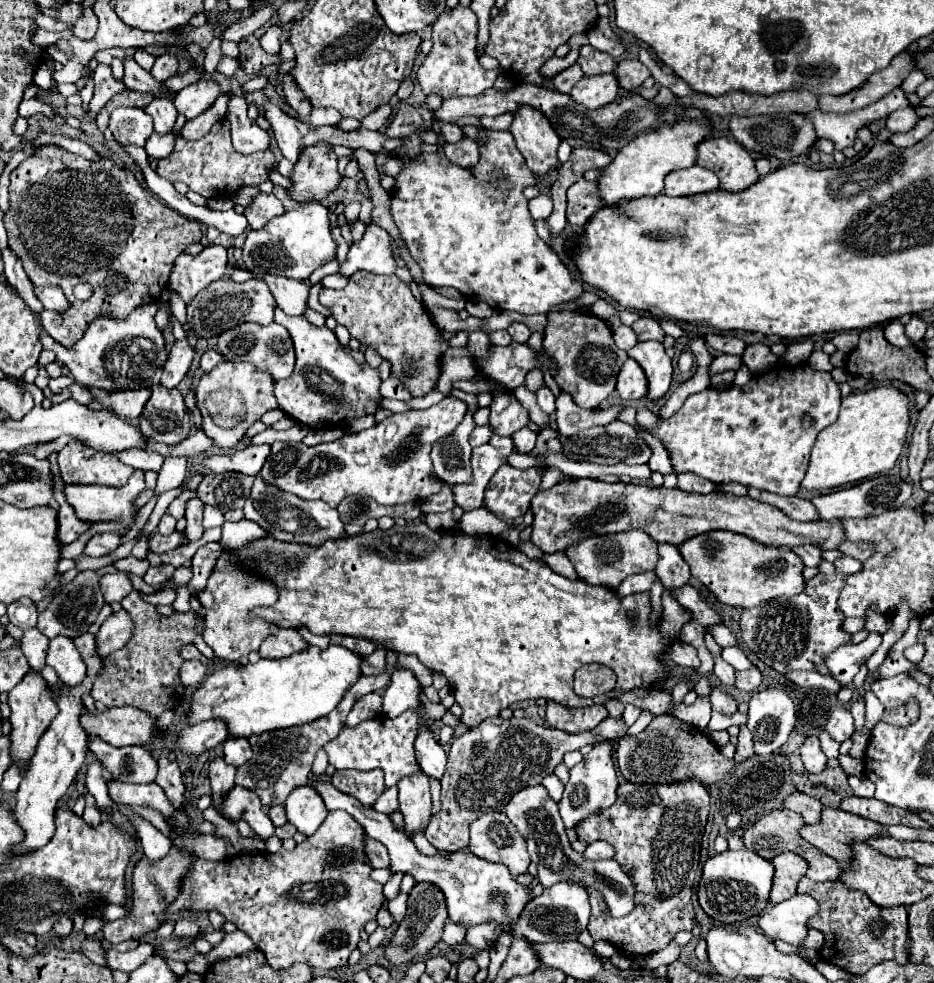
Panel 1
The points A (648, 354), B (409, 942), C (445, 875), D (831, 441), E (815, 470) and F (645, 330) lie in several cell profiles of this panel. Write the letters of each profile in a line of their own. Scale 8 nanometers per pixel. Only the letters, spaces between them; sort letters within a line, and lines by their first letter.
A
B
C
D E
F

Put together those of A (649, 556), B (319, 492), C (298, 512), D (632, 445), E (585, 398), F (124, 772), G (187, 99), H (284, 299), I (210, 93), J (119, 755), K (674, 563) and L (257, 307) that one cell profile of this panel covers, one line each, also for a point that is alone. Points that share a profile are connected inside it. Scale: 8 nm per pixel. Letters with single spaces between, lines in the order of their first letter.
A
B
C
D
E
F J
G I
H
K
L

